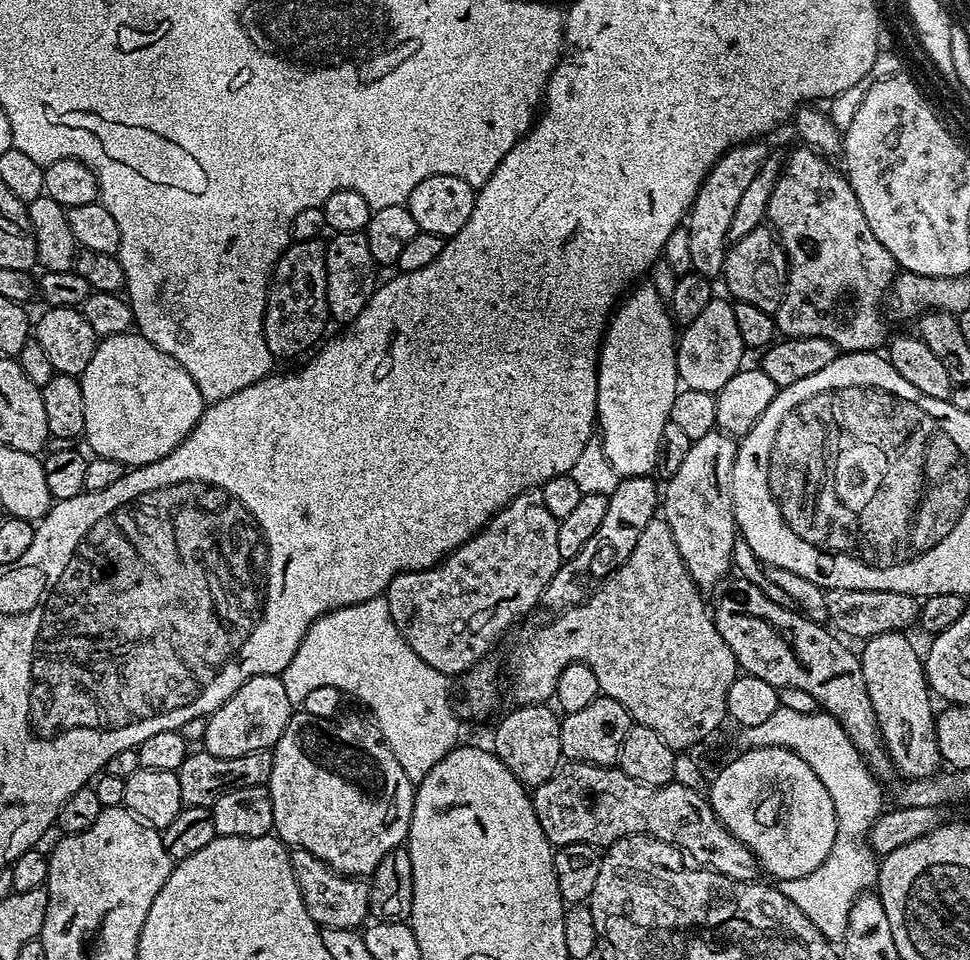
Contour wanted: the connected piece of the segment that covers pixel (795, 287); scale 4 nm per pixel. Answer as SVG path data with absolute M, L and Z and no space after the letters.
M807 146L799 147L783 165L770 194L766 217L788 256L788 286L780 308L774 314L779 335L784 338L826 338L844 352L879 349L879 344L885 343L882 305L898 273L898 265L890 250L874 238L870 222L866 222L866 214L862 214L862 206L858 206L858 198L843 171L836 169L835 172L821 153Z

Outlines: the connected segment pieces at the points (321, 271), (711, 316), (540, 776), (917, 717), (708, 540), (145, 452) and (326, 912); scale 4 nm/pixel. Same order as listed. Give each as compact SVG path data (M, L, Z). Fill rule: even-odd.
M320 238L289 243L288 249L280 255L278 262L272 268L272 275L268 281L268 301L264 307L263 333L266 346L277 361L288 360L291 356L300 356L303 352L311 353L321 343L320 335L323 334L324 327L330 324L326 302L325 247L325 241Z
M713 298L710 306L694 318L679 333L676 346L676 365L680 375L680 383L690 390L702 390L713 394L720 392L736 372L741 371L745 363L746 349L742 342L742 334L738 334L738 321L734 318L734 310L729 301Z
M547 703L543 704L522 704L513 707L513 712L508 712L500 720L500 725L496 728L496 733L492 736L491 751L510 770L510 774L514 774L514 778L518 778L520 783L529 790L534 790L542 782L546 782L555 774L556 769L562 763L560 754L560 722L561 717L548 709Z
M903 632L871 636L869 640L863 641L861 648L864 649L859 649L858 655L862 678L866 678L866 694L870 694L870 706L874 706L874 718L878 718L878 730L882 730L892 764L901 777L922 780L925 776L935 776L942 761L940 751L936 748L936 712L932 708L933 697L930 695L928 678L924 675L924 661L908 638Z
M719 430L706 434L706 438L693 440L690 450L686 450L686 458L682 458L682 466L678 466L673 476L667 477L665 484L668 485L665 488L663 485L662 488L662 518L670 526L670 534L674 534L686 570L701 590L709 590L715 584L723 585L729 579L728 571L732 568L736 544L738 548L738 529L732 505L732 471L737 447L737 441L733 437Z
M132 330L103 337L90 366L78 379L86 405L83 439L92 447L91 455L116 460L129 469L166 458L192 435L206 407L194 378L170 354L152 347L149 340Z
M299 846L289 851L288 857L290 858L290 870L294 870L294 882L298 882L302 902L306 902L306 914L310 914L310 918L314 918L314 922L320 925L321 929L359 929L369 919L370 894L367 879L358 876L343 876L340 872L335 872L326 862L314 858L310 850Z

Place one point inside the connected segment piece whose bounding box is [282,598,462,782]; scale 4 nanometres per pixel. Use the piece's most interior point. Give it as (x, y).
(357, 649)

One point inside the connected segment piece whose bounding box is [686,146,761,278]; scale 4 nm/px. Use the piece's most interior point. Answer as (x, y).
(708, 223)

